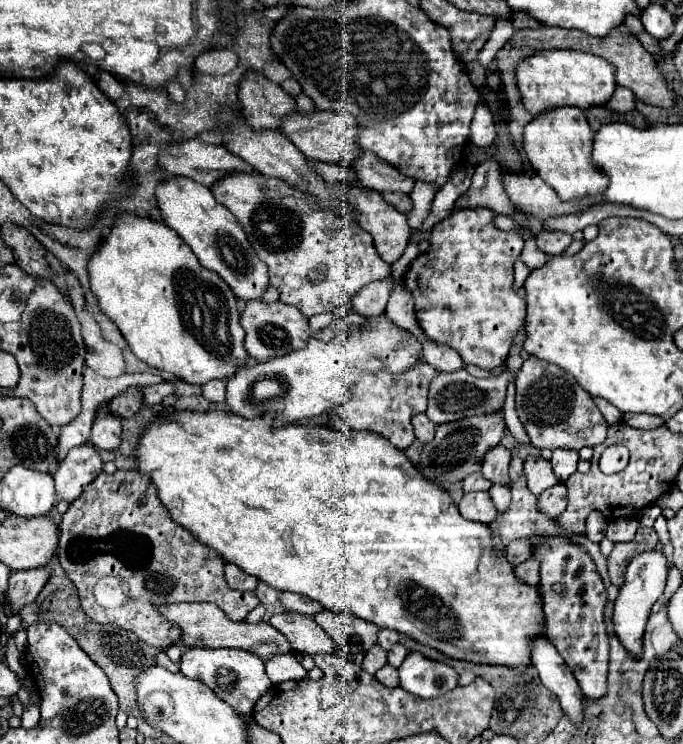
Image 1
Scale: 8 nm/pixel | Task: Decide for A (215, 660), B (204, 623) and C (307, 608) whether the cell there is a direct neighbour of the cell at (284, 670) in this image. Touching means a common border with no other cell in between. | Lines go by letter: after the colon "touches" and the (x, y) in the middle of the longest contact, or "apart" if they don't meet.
A: touches (267, 674)
B: touches (278, 655)
C: apart

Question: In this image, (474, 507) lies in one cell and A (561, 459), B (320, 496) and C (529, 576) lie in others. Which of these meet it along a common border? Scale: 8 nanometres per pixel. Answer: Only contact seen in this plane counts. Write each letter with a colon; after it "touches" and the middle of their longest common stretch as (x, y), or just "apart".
A: apart
B: touches (470, 519)
C: apart

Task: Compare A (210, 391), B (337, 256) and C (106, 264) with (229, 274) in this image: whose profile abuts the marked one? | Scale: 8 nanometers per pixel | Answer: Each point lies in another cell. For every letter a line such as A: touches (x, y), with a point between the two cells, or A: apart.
A: apart
B: touches (243, 232)
C: touches (199, 260)

